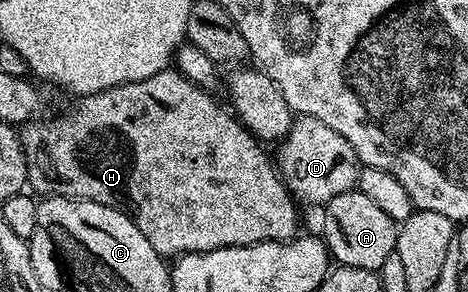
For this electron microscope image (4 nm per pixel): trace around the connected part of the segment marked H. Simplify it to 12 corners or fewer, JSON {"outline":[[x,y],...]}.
{"outline":[[178,70],[21,128],[29,186],[164,257],[285,243],[265,146]]}

